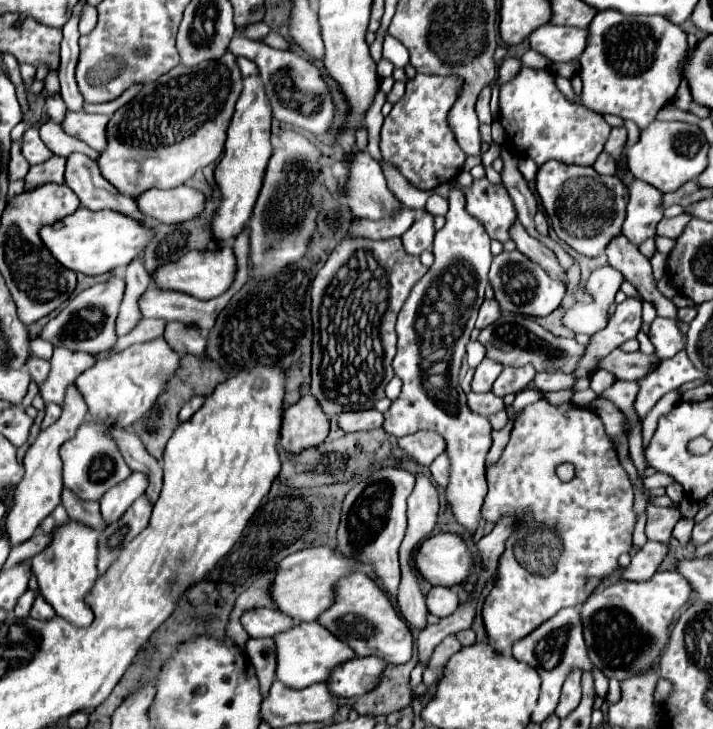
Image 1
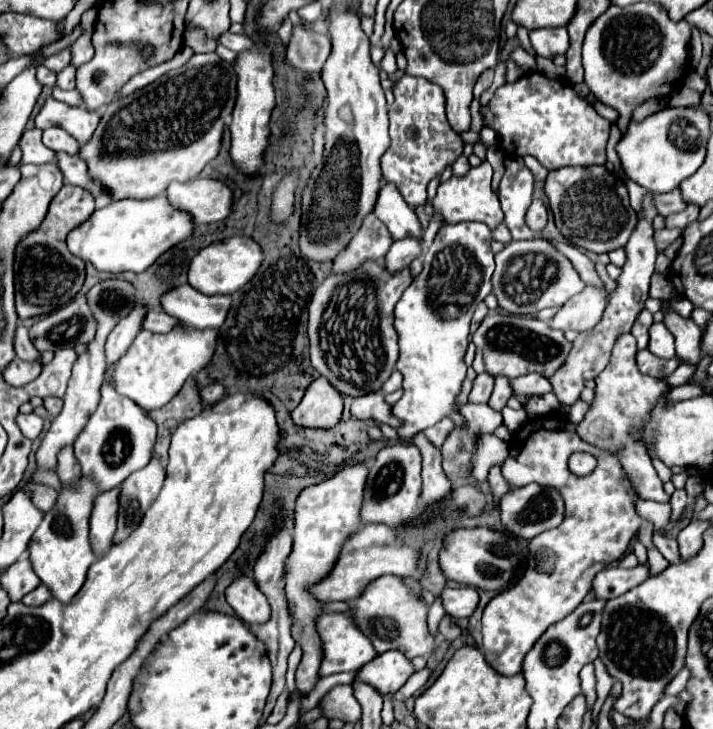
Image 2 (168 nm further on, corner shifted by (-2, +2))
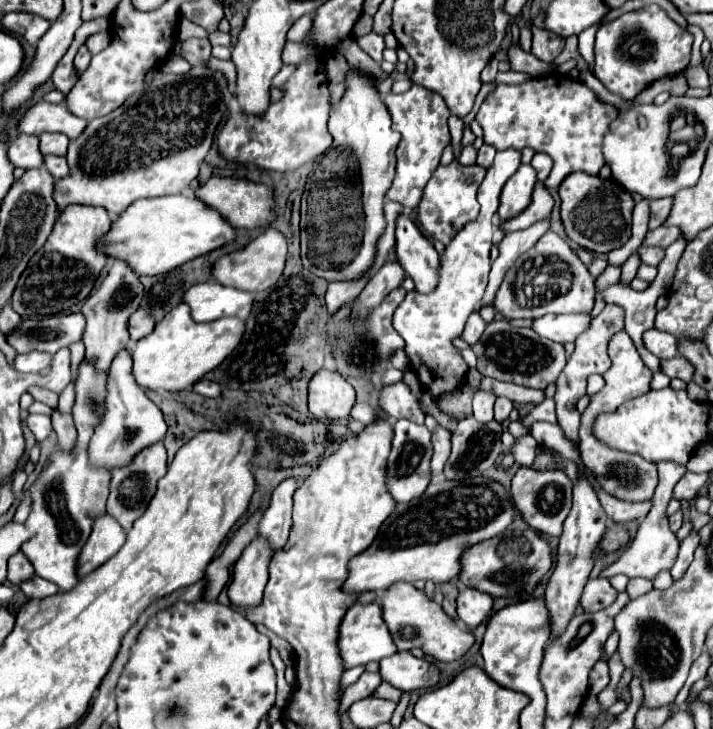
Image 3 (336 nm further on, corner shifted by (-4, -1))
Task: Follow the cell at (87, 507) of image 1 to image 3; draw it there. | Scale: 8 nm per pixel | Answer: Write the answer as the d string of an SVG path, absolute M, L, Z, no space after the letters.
M52 408L52 426L58 434L58 448L72 448L76 444L76 428L72 422L72 414L64 414L58 408Z

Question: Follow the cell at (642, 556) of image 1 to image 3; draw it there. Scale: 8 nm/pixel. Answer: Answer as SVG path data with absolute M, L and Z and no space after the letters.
M594 578L588 580L588 584L584 586L580 606L584 608L584 612L598 612L610 606L616 600L616 594L618 592L610 586L606 578Z

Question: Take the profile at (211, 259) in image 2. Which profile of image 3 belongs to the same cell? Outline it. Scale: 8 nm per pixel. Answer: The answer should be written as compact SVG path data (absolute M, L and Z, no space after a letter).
M268 228L256 240L252 240L244 250L220 258L212 270L212 276L224 286L240 288L246 292L262 292L280 280L286 264L286 254L288 254L288 244L284 234L278 232L276 228Z

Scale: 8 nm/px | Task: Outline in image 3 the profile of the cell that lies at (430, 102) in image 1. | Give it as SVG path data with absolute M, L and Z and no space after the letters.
M412 84L412 88L402 94L390 92L384 98L384 104L392 116L392 128L402 134L402 140L396 152L398 156L396 178L386 198L400 202L406 208L416 208L416 204L420 204L420 196L424 192L424 184L428 182L428 176L432 174L432 168L440 164L442 150L450 142L450 132L448 132L450 110L440 94L428 92L426 88L420 88L416 84Z

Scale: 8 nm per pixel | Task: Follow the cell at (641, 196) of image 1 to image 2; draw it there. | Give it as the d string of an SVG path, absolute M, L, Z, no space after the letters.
M648 193L642 199L640 219L638 219L636 229L626 245L628 261L622 267L622 275L618 279L618 289L614 293L610 293L610 305L606 309L606 317L598 323L598 327L584 331L576 337L574 347L570 351L570 357L566 359L566 365L562 365L562 369L558 369L558 373L554 373L554 377L550 377L550 383L554 387L552 391L556 393L556 397L562 405L572 405L580 397L584 383L588 379L594 379L608 365L612 347L616 345L618 337L632 331L632 325L638 319L638 313L644 309L644 303L648 299L648 289L650 289L650 277L654 273L654 261L658 255L658 249L654 245L654 227L652 227L652 221L656 215L658 215L658 211L654 205L654 195Z

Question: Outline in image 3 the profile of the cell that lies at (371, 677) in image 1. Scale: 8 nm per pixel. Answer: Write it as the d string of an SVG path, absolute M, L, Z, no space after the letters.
M396 652L394 656L380 660L380 676L392 686L412 692L420 688L434 688L440 680L440 670L426 658L416 658L410 652Z

